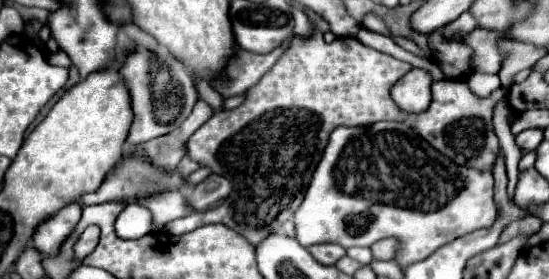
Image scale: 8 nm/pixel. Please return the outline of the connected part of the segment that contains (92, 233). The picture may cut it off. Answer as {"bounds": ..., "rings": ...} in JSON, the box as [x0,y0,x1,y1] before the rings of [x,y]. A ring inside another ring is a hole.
{"bounds":[74,227,100,259],"rings":[[[88,227],[82,237],[78,239],[78,243],[74,245],[74,251],[76,251],[76,259],[84,259],[88,253],[94,251],[94,247],[98,245],[98,237],[100,237],[100,229],[98,227]]]}

